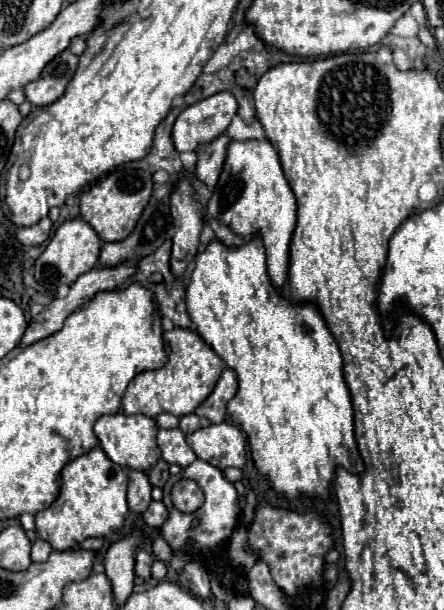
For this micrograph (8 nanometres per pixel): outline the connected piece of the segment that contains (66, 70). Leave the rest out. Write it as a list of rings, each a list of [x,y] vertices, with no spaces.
[[[63,50],[57,54],[41,72],[41,78],[35,82],[29,82],[25,86],[25,96],[35,106],[47,106],[53,100],[61,98],[65,92],[67,82],[71,80],[75,68],[77,68],[77,56],[69,50]]]

